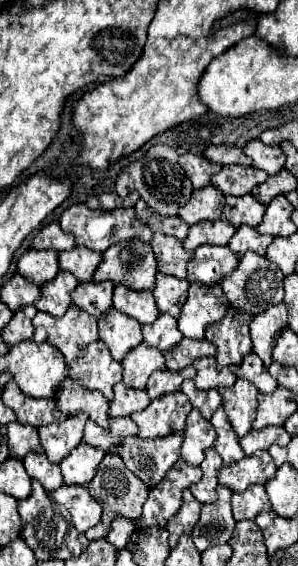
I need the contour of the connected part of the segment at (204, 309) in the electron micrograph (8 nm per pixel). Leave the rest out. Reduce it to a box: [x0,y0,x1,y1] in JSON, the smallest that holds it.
[179,285,229,339]

